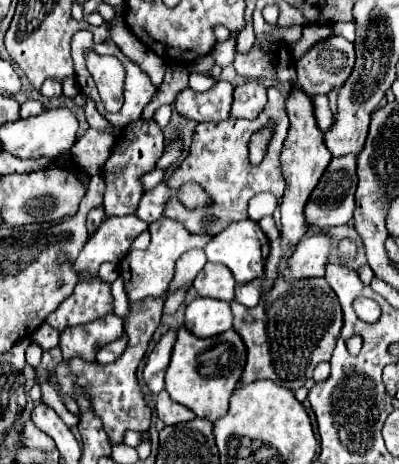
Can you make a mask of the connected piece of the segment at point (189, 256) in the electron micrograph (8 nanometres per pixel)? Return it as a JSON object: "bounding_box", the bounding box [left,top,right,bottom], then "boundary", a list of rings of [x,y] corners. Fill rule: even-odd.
{"bounding_box":[168,250,206,294],"boundary":[[[188,250],[178,262],[176,262],[176,274],[172,280],[172,286],[168,290],[168,294],[172,294],[174,290],[192,284],[192,280],[196,278],[196,274],[204,268],[206,264],[206,254],[204,250]]]}

